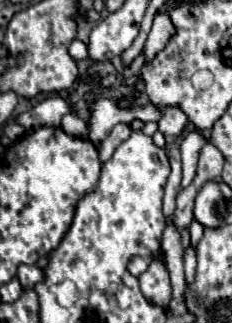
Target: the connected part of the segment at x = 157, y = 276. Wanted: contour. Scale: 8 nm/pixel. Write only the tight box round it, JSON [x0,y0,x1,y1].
[139,257,171,307]

